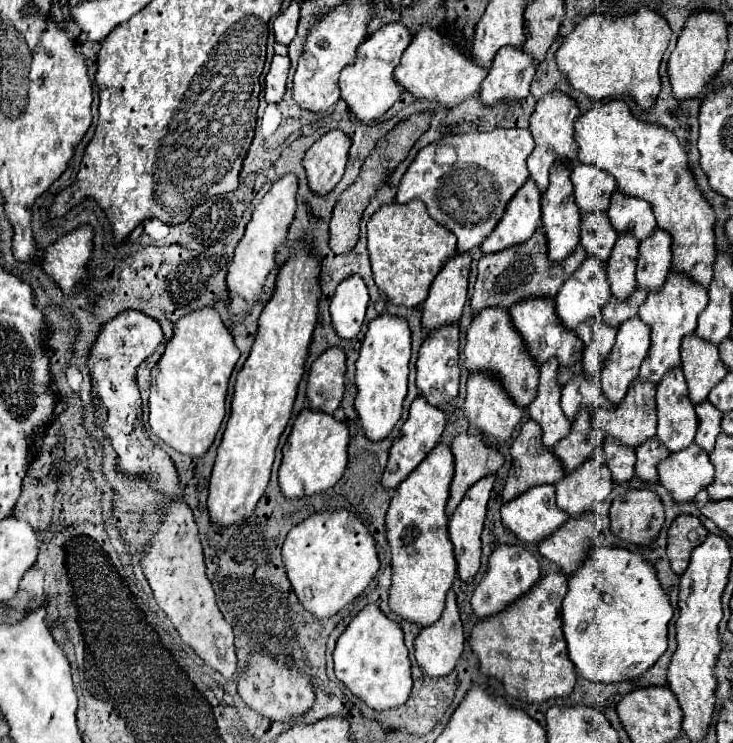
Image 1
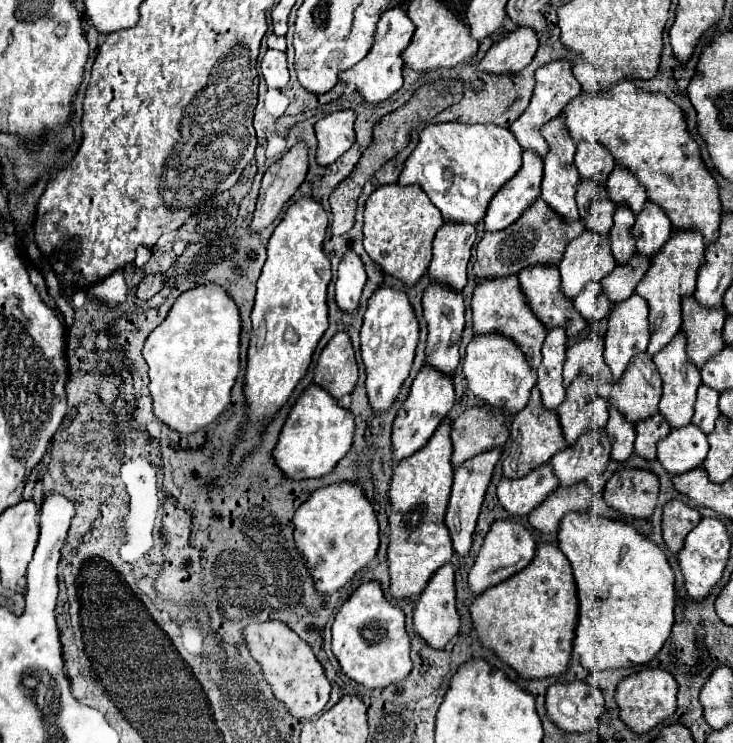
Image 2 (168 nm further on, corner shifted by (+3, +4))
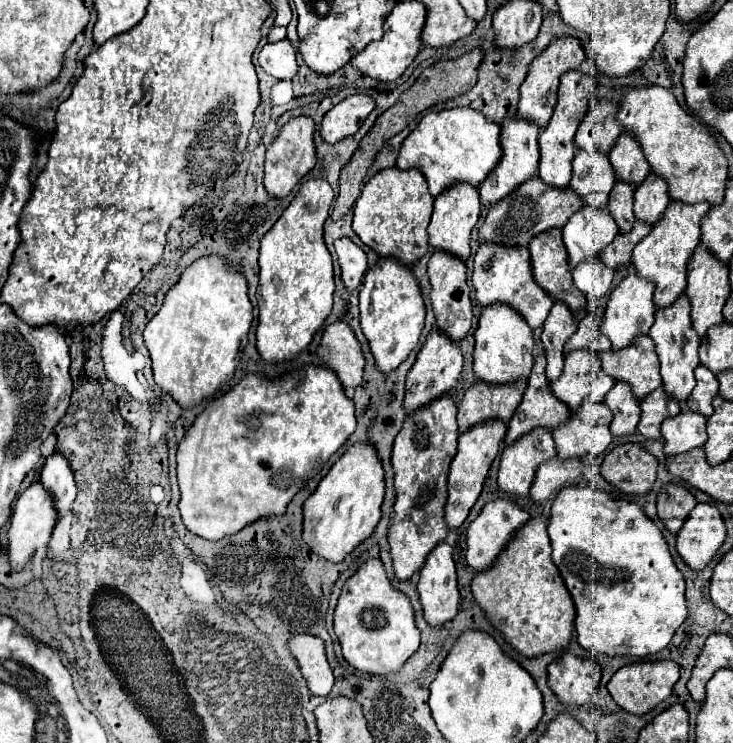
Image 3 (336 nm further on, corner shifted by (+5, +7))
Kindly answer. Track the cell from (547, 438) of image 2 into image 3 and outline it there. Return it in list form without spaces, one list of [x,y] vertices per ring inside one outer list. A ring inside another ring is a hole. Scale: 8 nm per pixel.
[[[539,352],[533,358],[533,370],[529,374],[529,384],[517,406],[513,418],[509,420],[509,430],[505,444],[513,444],[519,436],[527,434],[537,426],[557,428],[569,418],[569,408],[551,392],[549,380],[545,378],[545,356]]]

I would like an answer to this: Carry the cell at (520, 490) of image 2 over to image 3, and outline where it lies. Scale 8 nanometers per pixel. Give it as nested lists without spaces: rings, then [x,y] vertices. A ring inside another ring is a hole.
[[[539,426],[533,434],[525,434],[513,446],[503,446],[499,466],[499,488],[507,494],[527,496],[535,478],[537,466],[557,456],[551,430]]]

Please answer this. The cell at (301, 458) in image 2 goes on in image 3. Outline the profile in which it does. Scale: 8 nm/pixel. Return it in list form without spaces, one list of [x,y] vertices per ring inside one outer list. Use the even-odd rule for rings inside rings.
[[[309,364],[279,378],[265,378],[263,374],[247,372],[235,386],[231,386],[227,392],[221,392],[207,404],[207,408],[195,418],[193,426],[179,442],[179,510],[185,528],[203,540],[217,542],[225,536],[231,536],[233,532],[237,534],[261,518],[285,514],[285,506],[301,490],[301,484],[319,474],[329,456],[345,444],[353,430],[355,408],[345,396],[341,380],[337,374],[333,374],[333,370]],[[249,416],[255,416],[261,422],[257,430],[247,430]]]

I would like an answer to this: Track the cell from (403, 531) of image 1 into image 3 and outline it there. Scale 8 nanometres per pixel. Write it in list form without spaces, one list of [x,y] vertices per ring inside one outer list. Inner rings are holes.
[[[447,394],[445,398],[437,398],[437,402],[431,402],[429,406],[421,406],[421,410],[415,410],[411,416],[405,418],[401,434],[393,442],[393,470],[395,470],[395,488],[397,488],[397,502],[395,502],[395,518],[389,526],[389,548],[391,558],[395,566],[395,576],[399,580],[411,578],[415,572],[421,570],[427,554],[447,536],[447,524],[445,524],[445,500],[447,500],[447,472],[449,464],[455,458],[457,452],[457,420],[455,420],[455,400]]]

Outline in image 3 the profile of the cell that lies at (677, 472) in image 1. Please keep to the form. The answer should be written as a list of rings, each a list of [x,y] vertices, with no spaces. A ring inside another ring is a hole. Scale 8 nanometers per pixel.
[[[681,410],[677,416],[667,418],[661,426],[661,434],[665,438],[665,454],[675,456],[697,446],[705,444],[707,418],[703,414],[695,414],[691,410]]]

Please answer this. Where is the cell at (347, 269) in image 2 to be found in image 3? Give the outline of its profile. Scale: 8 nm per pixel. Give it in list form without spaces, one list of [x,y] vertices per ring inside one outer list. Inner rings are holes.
[[[349,238],[335,240],[335,252],[341,264],[341,280],[345,282],[347,290],[355,290],[367,270],[367,254]]]

